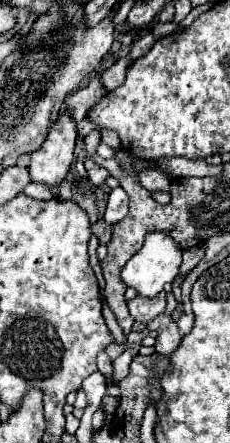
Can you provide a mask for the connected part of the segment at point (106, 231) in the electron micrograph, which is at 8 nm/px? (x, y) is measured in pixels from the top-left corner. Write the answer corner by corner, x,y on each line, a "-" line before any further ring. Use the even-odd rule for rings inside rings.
100,218
96,224
92,224
92,234
98,238
100,244
108,244
108,240
110,240
110,224
106,224

